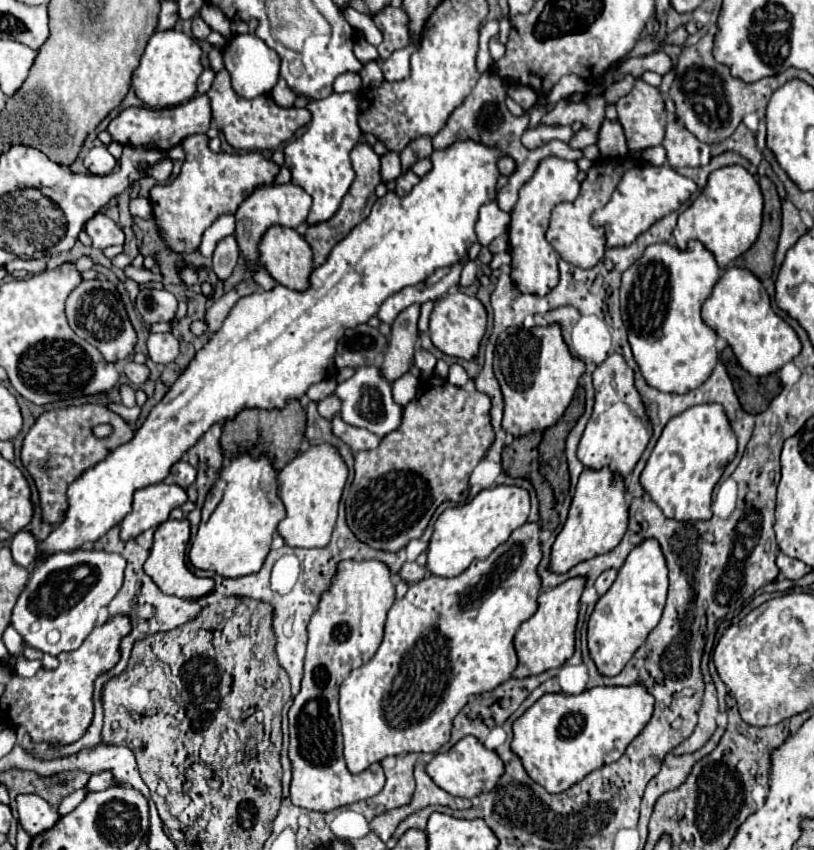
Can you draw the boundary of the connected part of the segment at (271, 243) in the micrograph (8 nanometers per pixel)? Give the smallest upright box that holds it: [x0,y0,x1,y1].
[260,227,314,291]

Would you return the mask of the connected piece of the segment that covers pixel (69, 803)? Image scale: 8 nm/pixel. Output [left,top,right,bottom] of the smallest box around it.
[58,789,88,815]

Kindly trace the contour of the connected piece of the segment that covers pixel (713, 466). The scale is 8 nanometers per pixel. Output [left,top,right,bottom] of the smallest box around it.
[640,405,736,519]

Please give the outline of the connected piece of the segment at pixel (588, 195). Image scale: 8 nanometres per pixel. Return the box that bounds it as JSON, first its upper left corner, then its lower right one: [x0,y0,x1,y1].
[546,159,632,269]

